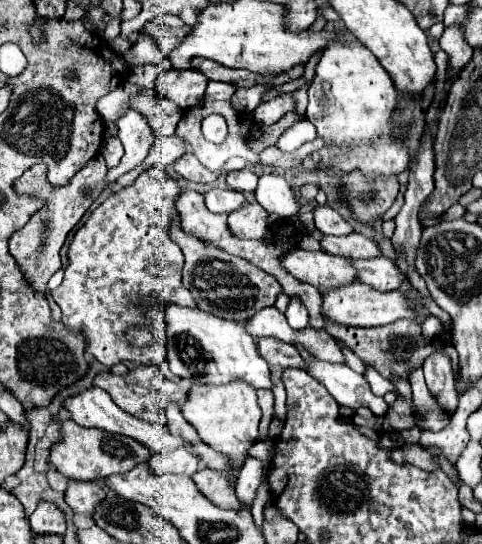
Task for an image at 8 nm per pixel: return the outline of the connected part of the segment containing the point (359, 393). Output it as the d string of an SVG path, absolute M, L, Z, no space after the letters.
M316 357L304 363L306 363L306 373L314 377L318 383L322 383L342 407L350 407L350 409L368 407L376 417L386 415L388 411L386 401L382 397L372 395L368 381L360 373L350 371L350 367L346 365L326 363Z

